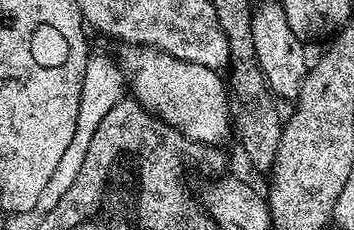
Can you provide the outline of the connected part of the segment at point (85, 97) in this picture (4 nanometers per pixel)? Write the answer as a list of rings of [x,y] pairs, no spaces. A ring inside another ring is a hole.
[[[93,52],[86,63],[86,71],[82,75],[82,95],[80,96],[80,118],[74,131],[74,139],[70,139],[70,147],[66,147],[66,155],[62,155],[62,163],[58,163],[54,175],[50,175],[50,183],[46,183],[46,191],[39,203],[41,210],[52,209],[70,191],[74,179],[78,179],[78,171],[82,171],[82,163],[86,163],[86,151],[90,151],[90,141],[98,131],[98,125],[119,101],[126,97],[126,77],[120,74],[120,69],[104,53]]]

